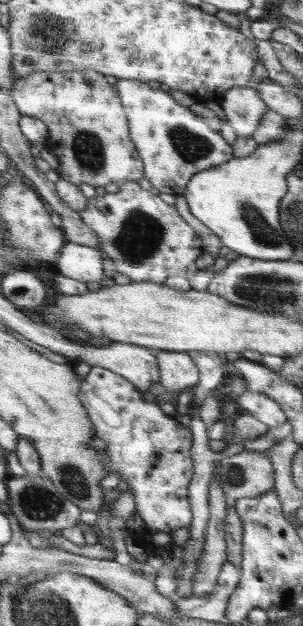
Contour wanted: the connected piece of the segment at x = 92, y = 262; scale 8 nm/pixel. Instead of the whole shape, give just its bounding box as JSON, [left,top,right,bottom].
[53,242,106,283]

